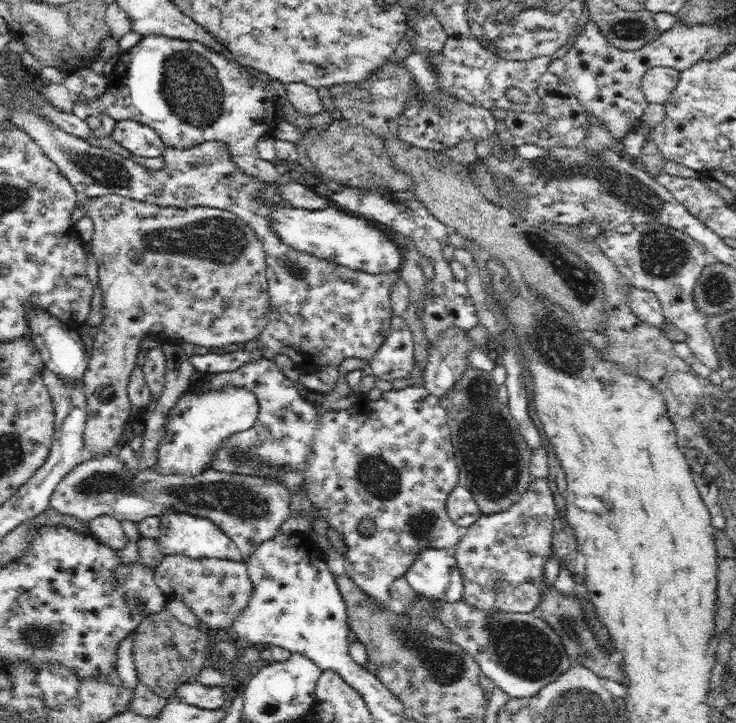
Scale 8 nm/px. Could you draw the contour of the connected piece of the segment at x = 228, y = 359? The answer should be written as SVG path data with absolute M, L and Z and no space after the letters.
M238 350L228 353L196 353L189 360L193 365L194 371L200 373L223 373L238 370L244 364L250 361L258 360L261 356L259 352L248 352L247 350Z

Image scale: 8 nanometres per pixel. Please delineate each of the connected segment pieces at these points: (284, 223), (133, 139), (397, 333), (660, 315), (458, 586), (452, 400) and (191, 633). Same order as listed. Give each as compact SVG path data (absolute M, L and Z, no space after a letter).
M276 203L270 210L270 221L272 231L280 237L280 241L319 259L331 260L369 274L399 272L402 264L402 254L392 235L378 229L374 221L338 210L337 206L306 210Z
M135 120L116 121L116 127L110 137L131 154L145 157L163 156L166 144L150 125Z
M392 314L390 334L376 350L369 366L372 374L382 380L402 380L410 377L415 366L414 339L405 316Z
M630 287L627 292L627 299L632 312L651 327L660 330L668 322L656 293L645 288Z
M453 549L421 551L404 577L417 593L442 603L453 603L463 596L462 573Z
M468 366L464 376L456 382L446 396L439 397L446 411L451 430L451 441L455 451L455 461L459 468L459 484L464 486L476 502L482 515L505 512L520 501L530 488L532 477L529 466L532 463L532 449L524 440L518 423L510 414L510 409L498 399L498 386L491 372Z
M166 609L144 618L133 634L132 656L137 678L158 696L167 699L183 682L195 678L206 666L206 654L213 635L178 622Z

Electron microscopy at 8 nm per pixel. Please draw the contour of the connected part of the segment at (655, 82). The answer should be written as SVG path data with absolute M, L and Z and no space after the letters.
M652 67L641 81L641 91L649 103L666 104L676 88L679 73L674 68Z

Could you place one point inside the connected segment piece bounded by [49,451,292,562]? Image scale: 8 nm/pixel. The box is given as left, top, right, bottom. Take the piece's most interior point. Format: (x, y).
(250, 510)

